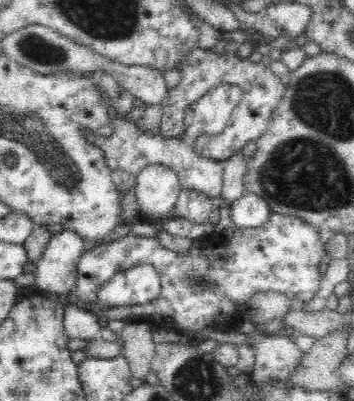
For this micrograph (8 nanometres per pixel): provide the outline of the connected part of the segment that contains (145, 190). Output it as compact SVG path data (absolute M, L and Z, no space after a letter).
M148 164L137 177L135 195L137 197L138 215L149 217L158 223L168 217L173 217L173 207L178 199L181 186L174 170L162 164Z

